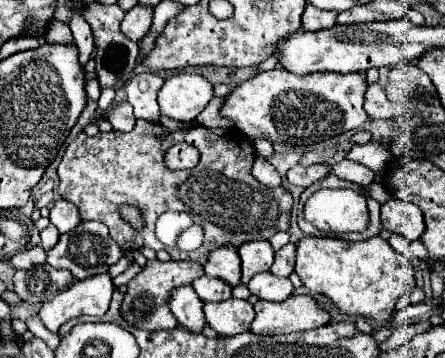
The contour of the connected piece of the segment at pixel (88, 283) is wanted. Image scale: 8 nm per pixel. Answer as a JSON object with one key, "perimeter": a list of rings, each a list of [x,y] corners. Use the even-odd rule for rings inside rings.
{"perimeter":[[[109,273],[75,281],[63,293],[57,293],[51,301],[43,303],[43,307],[39,309],[41,321],[49,331],[57,333],[59,327],[73,317],[103,317],[111,305],[113,289],[115,287]]]}

